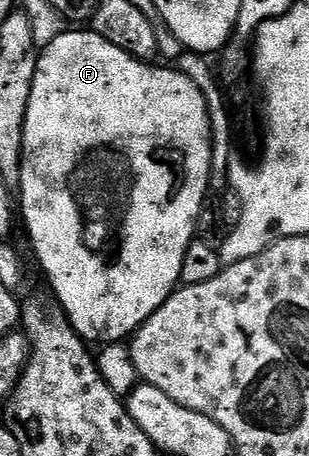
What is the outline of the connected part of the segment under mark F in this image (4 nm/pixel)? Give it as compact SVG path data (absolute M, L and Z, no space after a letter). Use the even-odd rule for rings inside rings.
M93 31L62 33L59 37L52 38L47 45L45 42L38 55L36 79L32 83L32 95L28 99L28 115L24 123L20 221L21 224L22 221L26 224L30 245L38 256L39 267L46 272L46 277L50 280L50 289L59 301L57 304L61 312L66 314L70 326L87 343L125 342L137 333L139 327L179 288L184 267L184 251L188 251L188 247L196 239L198 216L211 192L213 135L205 95L200 87L177 67L161 69L154 64L158 63L147 63L128 55L128 51L116 47L116 43L108 43L108 39Z

